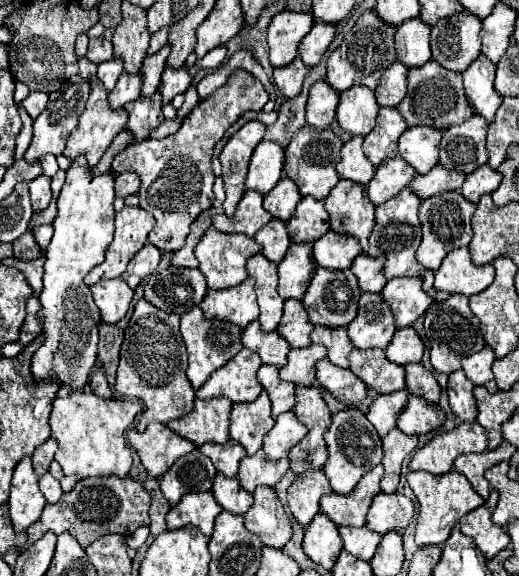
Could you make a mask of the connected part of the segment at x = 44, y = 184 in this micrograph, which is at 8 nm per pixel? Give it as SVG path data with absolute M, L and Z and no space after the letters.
M42 174L30 182L30 200L32 200L32 210L36 214L48 208L50 198L52 198L52 192L50 192L50 178L48 176Z

